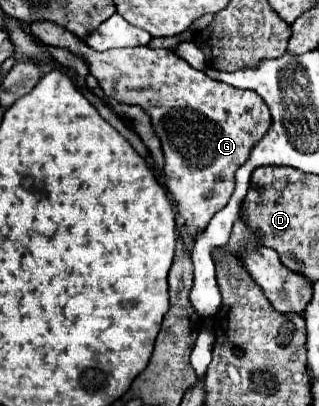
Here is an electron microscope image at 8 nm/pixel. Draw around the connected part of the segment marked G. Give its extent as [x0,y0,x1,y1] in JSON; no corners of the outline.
[30,21,272,233]

